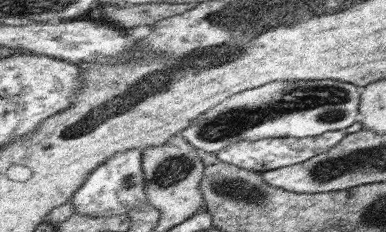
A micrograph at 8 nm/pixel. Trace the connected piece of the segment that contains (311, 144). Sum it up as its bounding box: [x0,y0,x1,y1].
[216,129,347,173]

